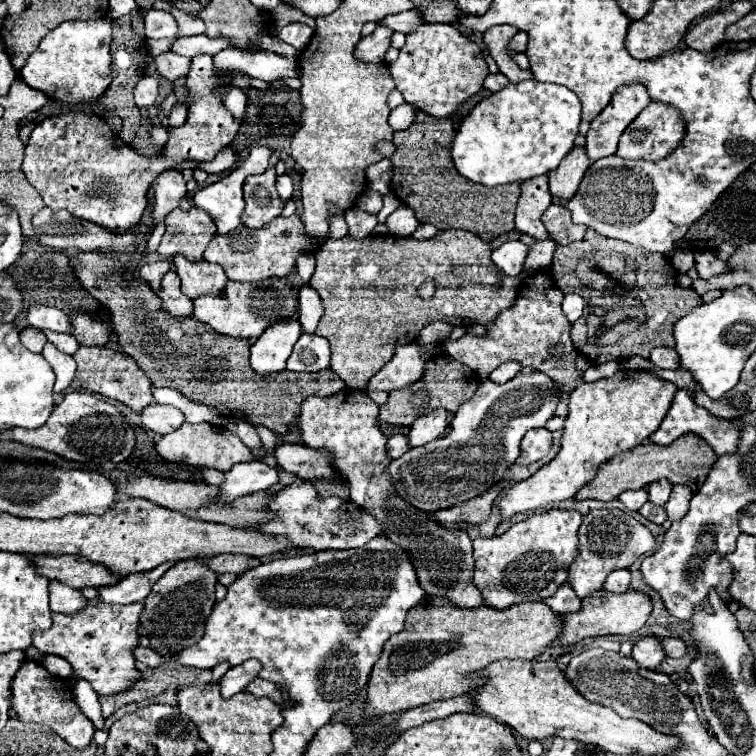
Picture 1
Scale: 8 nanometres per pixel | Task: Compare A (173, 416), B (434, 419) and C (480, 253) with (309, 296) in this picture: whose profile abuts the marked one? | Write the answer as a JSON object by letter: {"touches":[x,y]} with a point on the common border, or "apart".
{"A":"apart","B":"apart","C":{"touches":[321,302]}}

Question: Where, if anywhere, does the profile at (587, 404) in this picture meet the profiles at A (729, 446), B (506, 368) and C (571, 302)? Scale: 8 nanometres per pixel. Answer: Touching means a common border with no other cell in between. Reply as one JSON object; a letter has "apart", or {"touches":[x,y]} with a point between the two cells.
{"A":{"touches":[665,414]},"B":"apart","C":"apart"}

